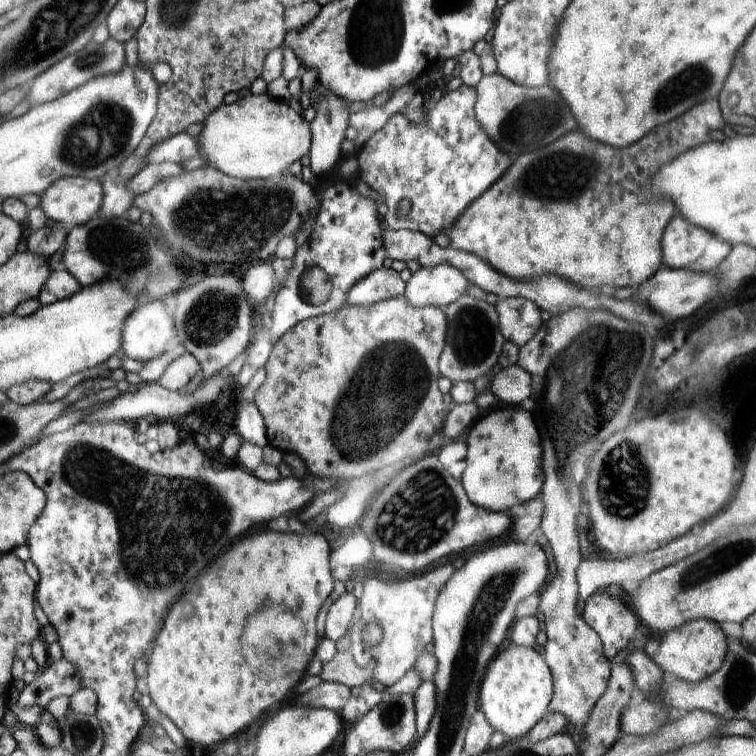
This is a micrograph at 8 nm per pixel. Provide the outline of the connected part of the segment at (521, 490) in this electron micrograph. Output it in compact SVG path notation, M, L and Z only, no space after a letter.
M496 405L473 423L466 440L466 468L460 484L472 504L487 511L507 513L512 506L540 496L544 484L543 454L530 412Z

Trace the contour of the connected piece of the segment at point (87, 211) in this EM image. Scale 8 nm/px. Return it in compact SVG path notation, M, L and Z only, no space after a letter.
M62 177L40 194L39 207L47 218L69 228L90 221L100 213L103 183L96 179Z

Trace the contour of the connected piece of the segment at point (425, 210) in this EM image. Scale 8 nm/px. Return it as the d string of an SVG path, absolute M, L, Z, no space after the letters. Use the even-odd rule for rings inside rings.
M463 84L444 95L432 109L428 109L424 114L424 122L420 124L410 122L403 113L390 116L386 126L372 134L358 150L357 176L379 196L384 195L384 204L388 207L388 212L383 218L385 228L421 232L431 239L442 232L446 233L454 226L458 216L510 168L513 160L499 150L486 136L486 132L478 126L475 115L476 101L477 90ZM402 199L409 201L410 208L407 215L398 217L397 206Z

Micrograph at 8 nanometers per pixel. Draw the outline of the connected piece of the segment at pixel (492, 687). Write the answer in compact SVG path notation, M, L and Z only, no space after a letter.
M507 643L487 666L478 706L495 731L513 740L527 735L542 720L552 700L553 688L552 672L539 647Z

